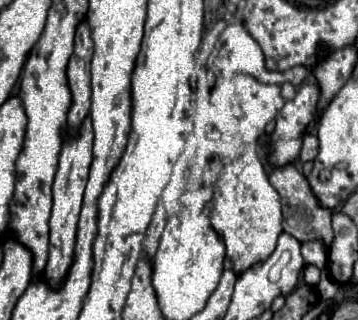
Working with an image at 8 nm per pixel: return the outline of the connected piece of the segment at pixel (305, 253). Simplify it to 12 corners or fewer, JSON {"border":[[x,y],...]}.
{"border":[[321,240],[301,244],[305,264],[325,268],[327,248]]}

